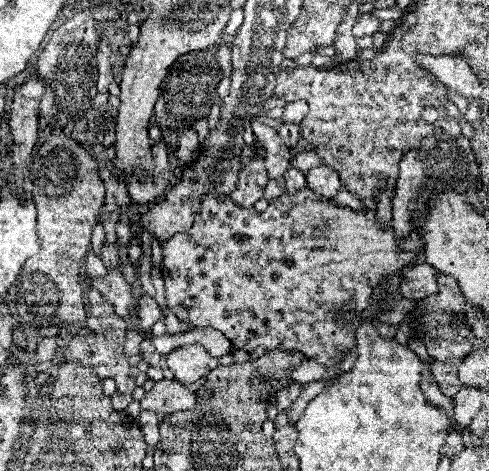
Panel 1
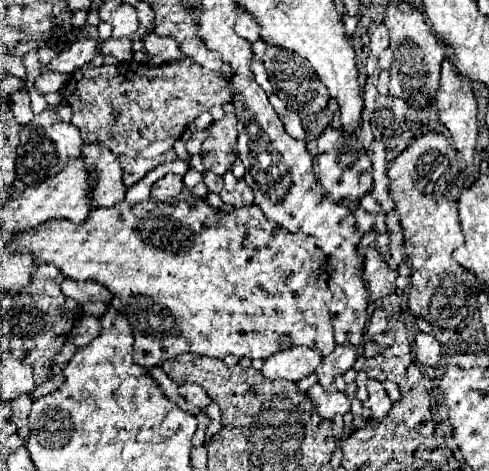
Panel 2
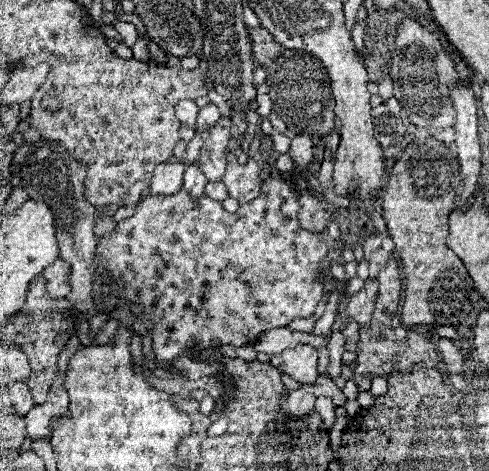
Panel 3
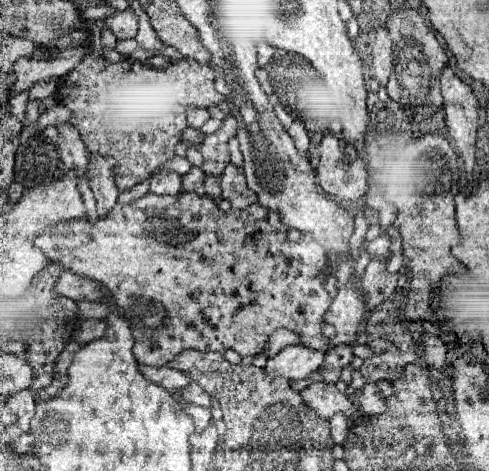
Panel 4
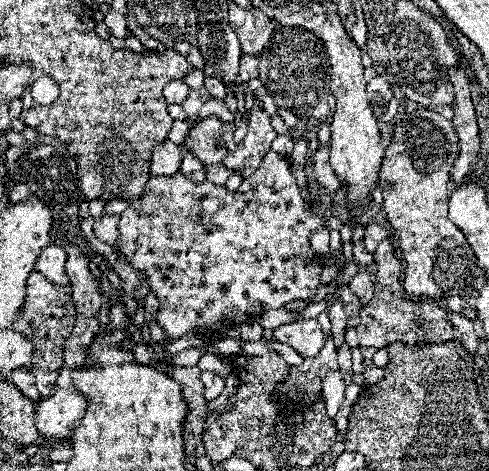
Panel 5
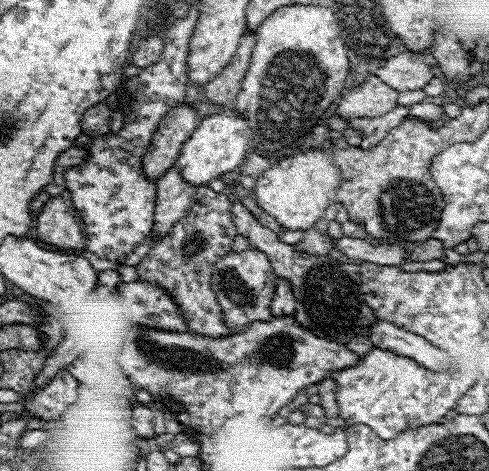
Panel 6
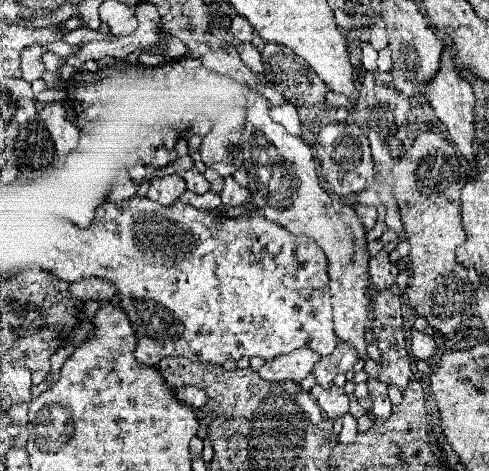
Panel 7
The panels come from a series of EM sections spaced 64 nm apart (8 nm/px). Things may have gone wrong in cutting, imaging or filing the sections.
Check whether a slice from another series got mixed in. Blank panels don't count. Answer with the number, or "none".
6

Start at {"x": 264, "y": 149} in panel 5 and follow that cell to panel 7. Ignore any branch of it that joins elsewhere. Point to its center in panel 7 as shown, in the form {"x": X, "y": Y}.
{"x": 232, "y": 194}

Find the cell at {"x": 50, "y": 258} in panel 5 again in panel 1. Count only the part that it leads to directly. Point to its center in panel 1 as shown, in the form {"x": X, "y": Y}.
{"x": 420, "y": 282}

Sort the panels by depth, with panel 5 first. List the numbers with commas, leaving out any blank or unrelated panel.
5, 3, 1, 4, 2, 7

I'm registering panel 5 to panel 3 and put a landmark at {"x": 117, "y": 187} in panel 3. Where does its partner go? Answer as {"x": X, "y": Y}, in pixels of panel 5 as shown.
{"x": 115, "y": 174}

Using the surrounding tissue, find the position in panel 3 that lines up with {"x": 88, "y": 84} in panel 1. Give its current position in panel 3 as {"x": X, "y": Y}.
{"x": 400, "y": 84}

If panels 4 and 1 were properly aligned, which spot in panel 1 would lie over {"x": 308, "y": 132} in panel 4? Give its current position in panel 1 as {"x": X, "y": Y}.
{"x": 180, "y": 132}

